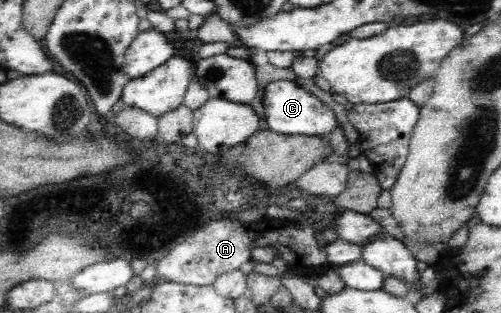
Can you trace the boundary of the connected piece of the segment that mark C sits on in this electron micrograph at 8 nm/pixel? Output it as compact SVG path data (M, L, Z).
M275 80L264 89L263 106L265 111L264 127L279 134L322 135L328 134L337 126L335 113L309 90L294 80Z

